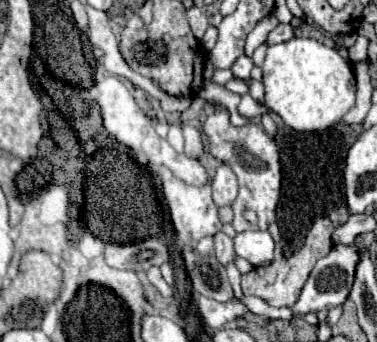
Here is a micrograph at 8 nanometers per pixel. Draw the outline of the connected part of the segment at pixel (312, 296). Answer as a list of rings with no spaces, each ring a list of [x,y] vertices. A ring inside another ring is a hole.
[[[334,245],[332,251],[314,265],[314,269],[312,269],[312,273],[310,273],[298,301],[290,307],[294,311],[294,315],[304,317],[306,313],[314,313],[320,319],[320,325],[326,325],[324,319],[326,319],[328,311],[348,299],[348,293],[350,293],[350,287],[352,287],[352,281],[354,281],[354,271],[356,271],[358,257],[360,257],[358,247]]]

